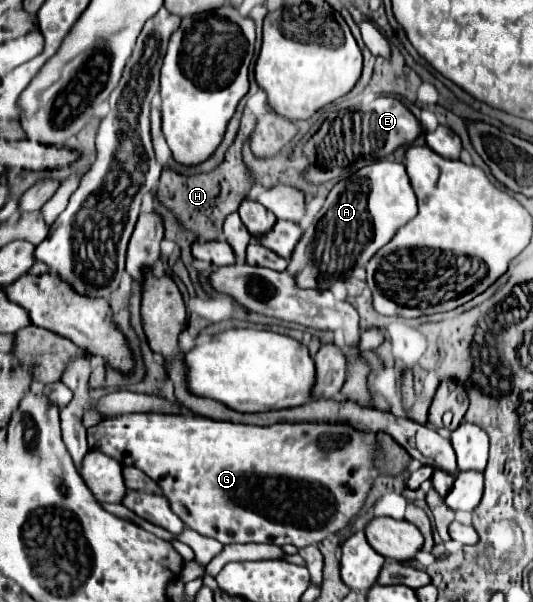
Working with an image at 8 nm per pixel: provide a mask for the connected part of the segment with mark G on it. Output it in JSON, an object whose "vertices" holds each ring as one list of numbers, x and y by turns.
{"vertices":[[122,414,114,418,106,418,100,424,88,428,88,446,90,450,100,450,118,460,122,466,134,466,140,468,144,474,148,474,154,482,162,486,164,496,170,502,170,508,174,514,180,516,180,520,190,526,192,530,216,538,222,544,232,542,266,542,266,544,294,544,296,548,304,548,310,544,318,544,330,534,336,534,348,522,360,512,364,498,372,486,374,480,374,444,366,444,362,438,362,432,342,426,342,424,314,424,314,422,300,422,300,424,272,424,272,426,250,426,250,424,234,424,234,422,222,422,222,420,210,420,206,416,198,414]]}

